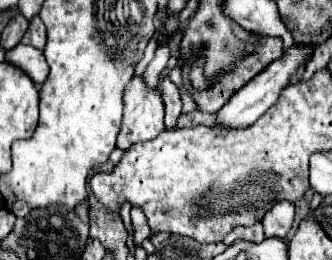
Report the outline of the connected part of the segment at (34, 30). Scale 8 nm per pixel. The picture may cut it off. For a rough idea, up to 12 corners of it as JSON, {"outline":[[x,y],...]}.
{"outline":[[39,16],[29,22],[23,44],[45,48],[47,34]]}

